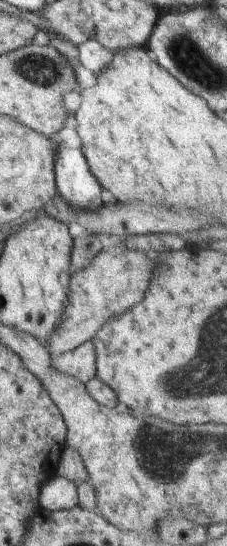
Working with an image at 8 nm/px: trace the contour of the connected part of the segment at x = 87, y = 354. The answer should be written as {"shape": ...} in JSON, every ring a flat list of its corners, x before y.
{"shape":[[86,341,66,353,52,357,50,363,54,371,76,377,84,384,96,375,96,351,92,341]]}

